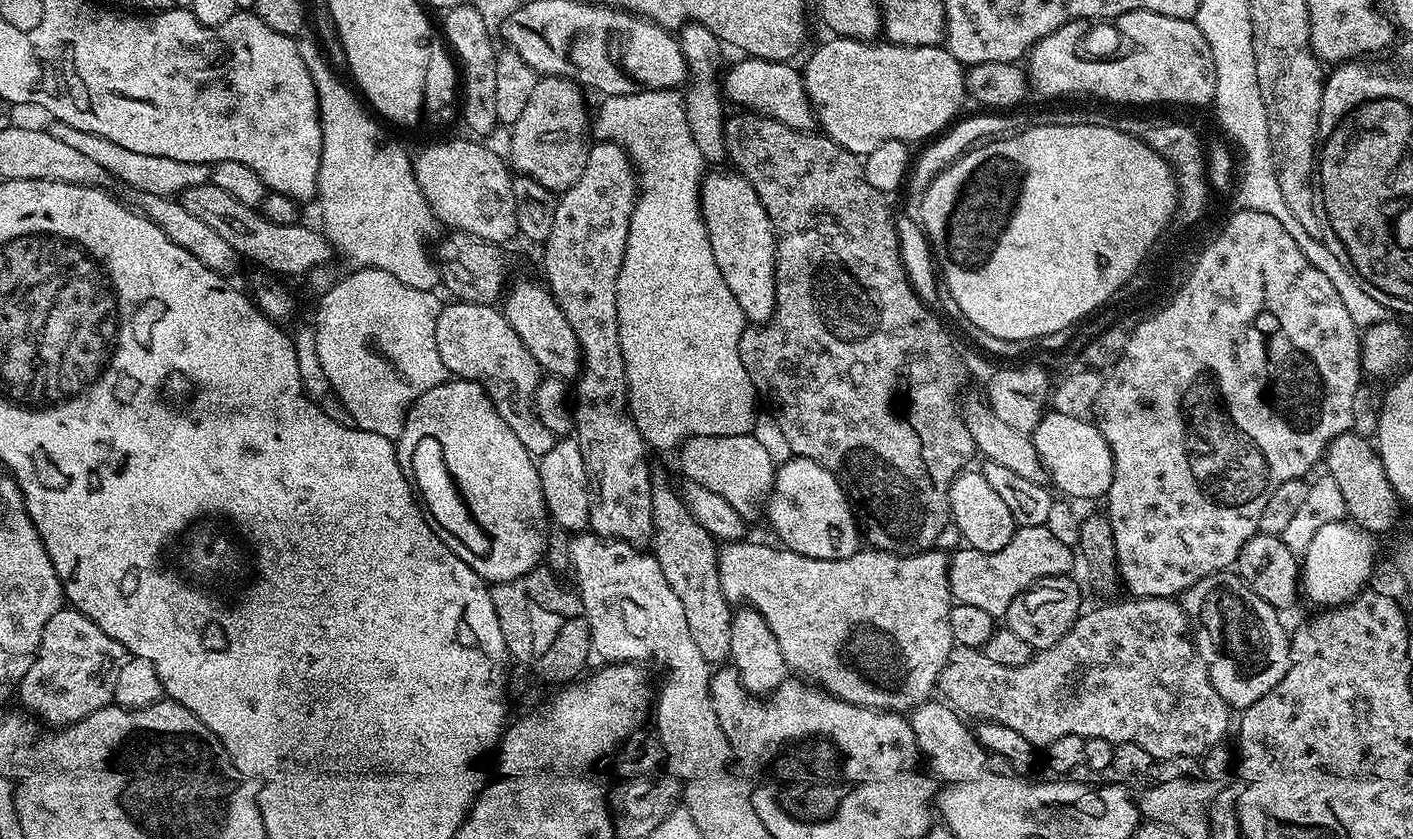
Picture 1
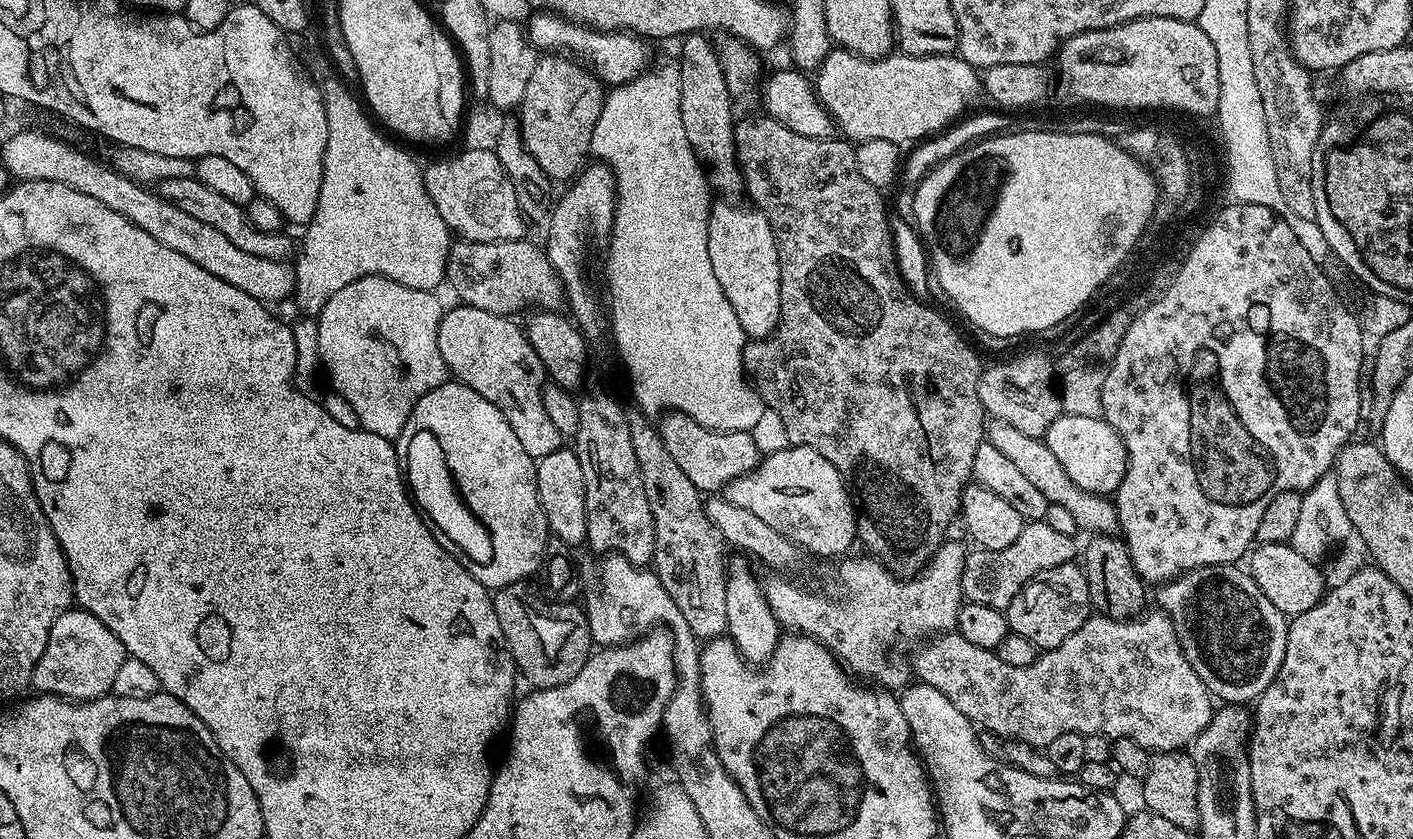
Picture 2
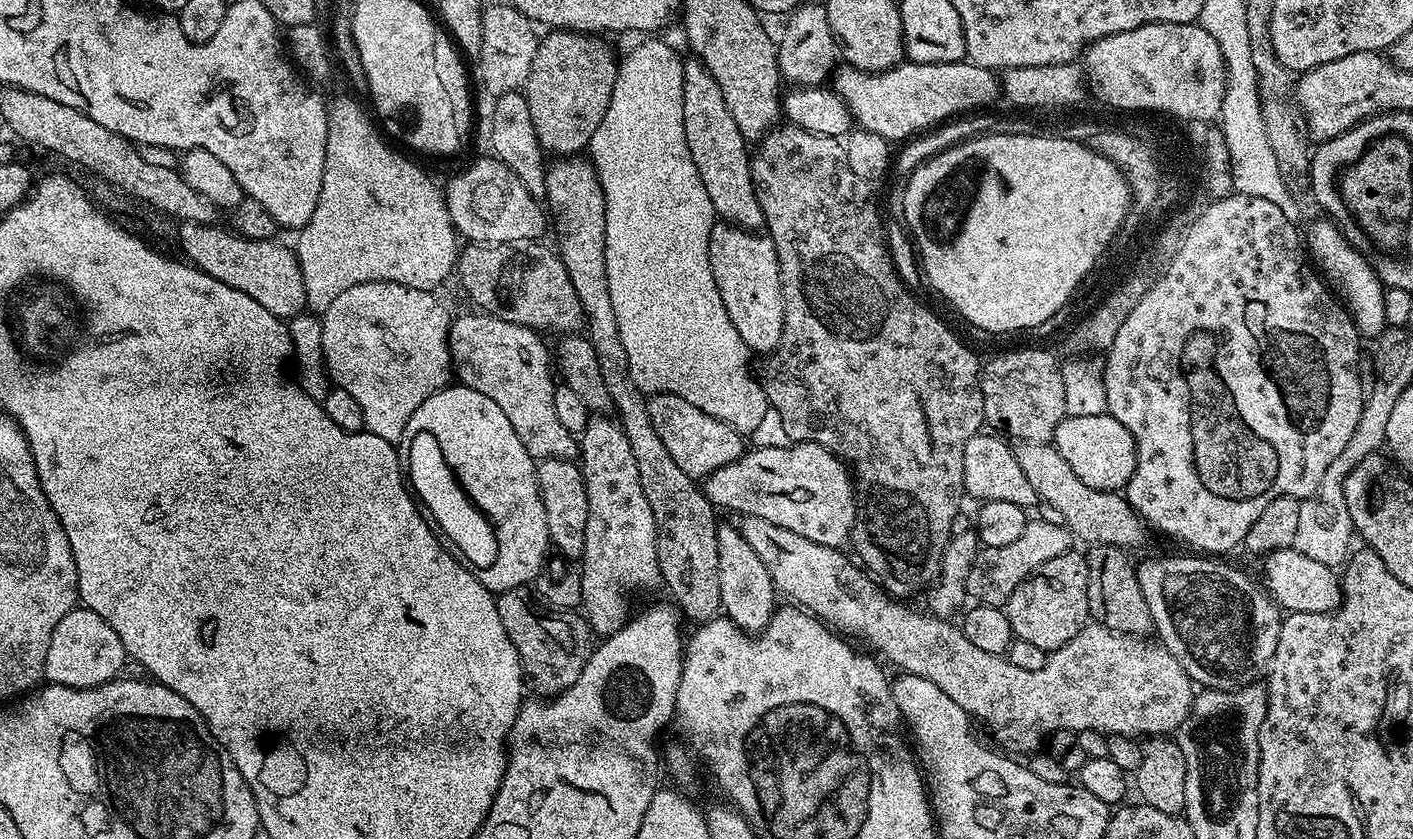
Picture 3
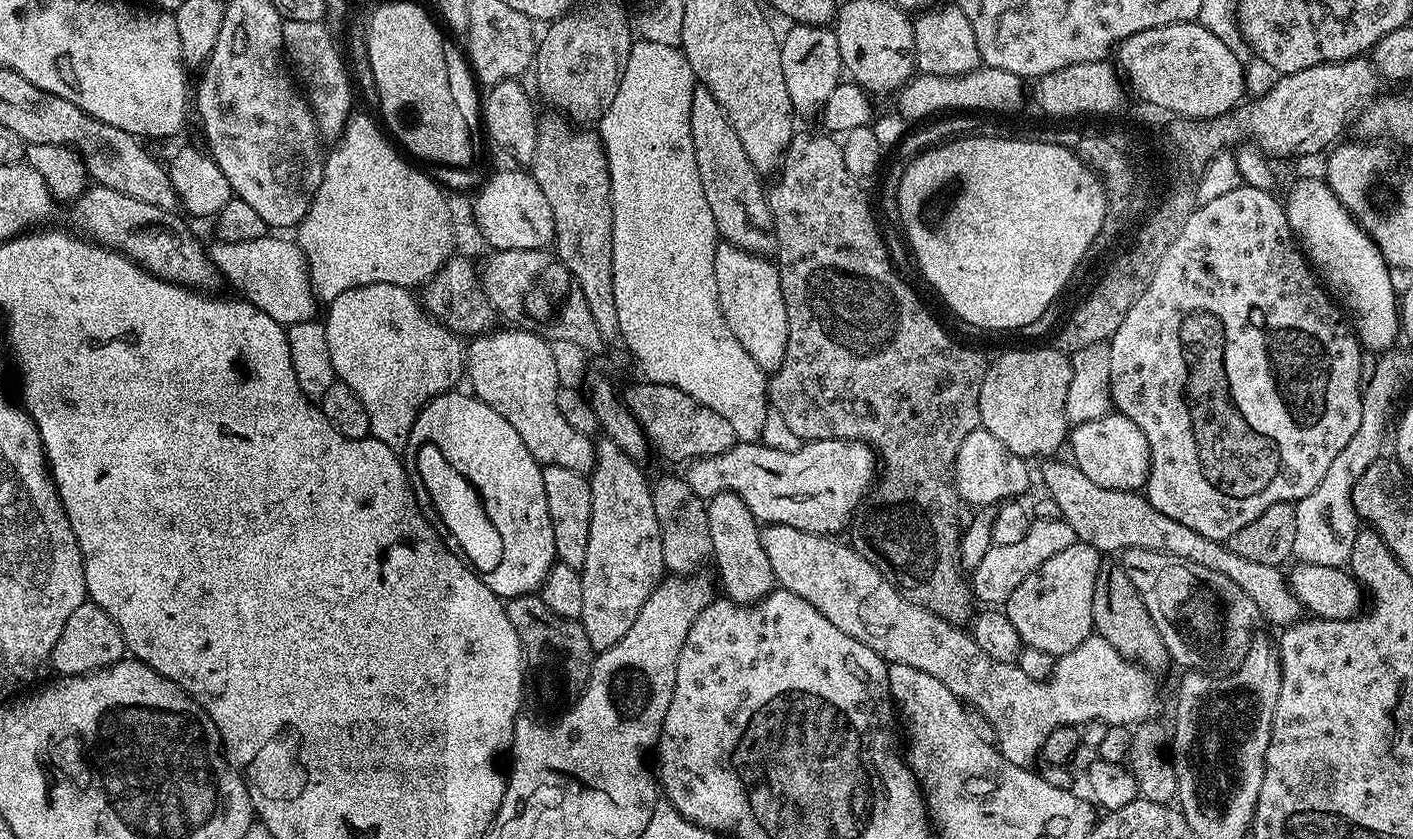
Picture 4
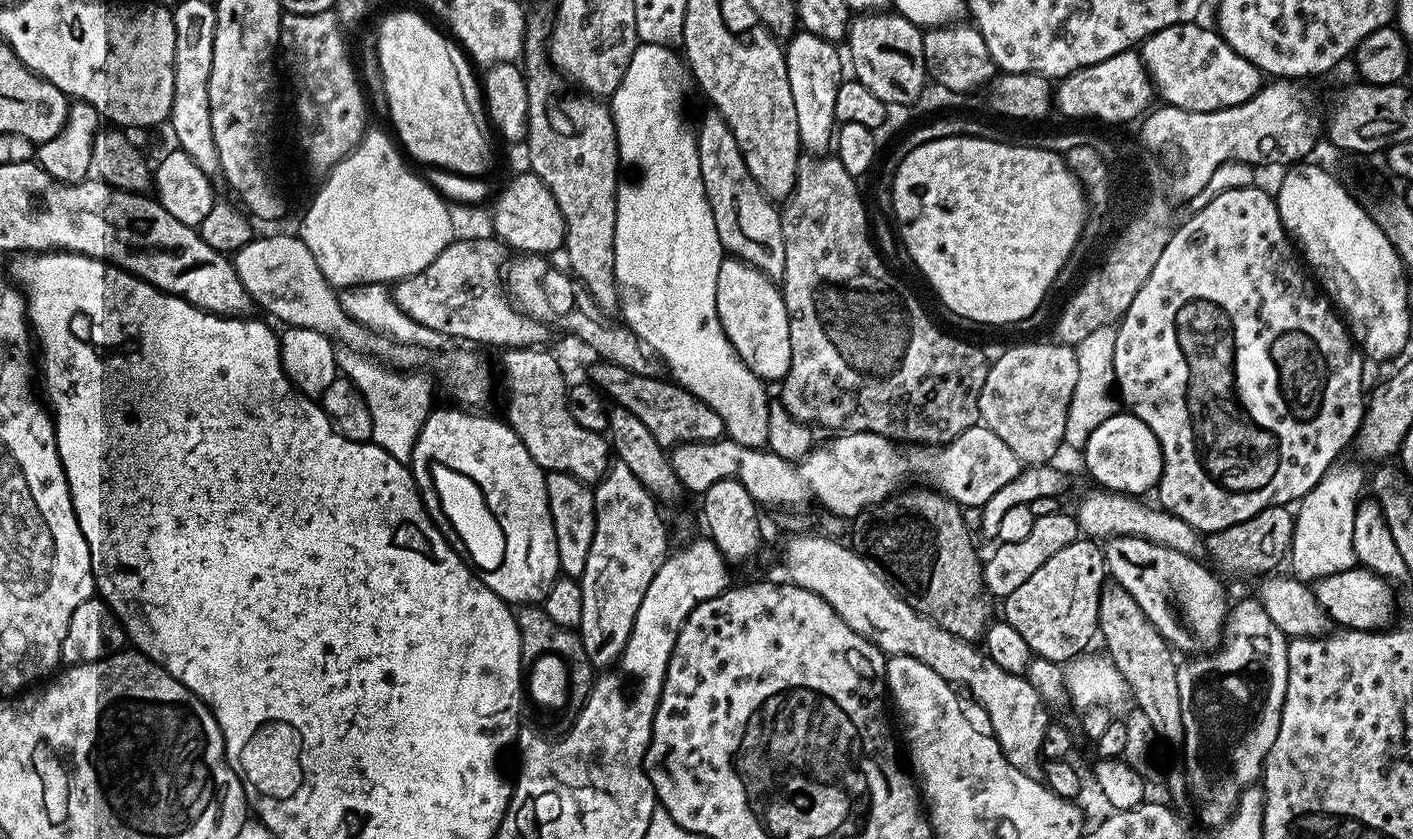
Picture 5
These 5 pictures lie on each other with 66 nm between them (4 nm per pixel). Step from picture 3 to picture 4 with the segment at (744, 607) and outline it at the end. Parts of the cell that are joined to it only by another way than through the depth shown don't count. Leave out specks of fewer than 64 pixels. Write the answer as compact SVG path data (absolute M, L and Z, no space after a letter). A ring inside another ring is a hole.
M733 492L714 494L707 501L706 522L710 526L712 543L711 559L716 560L716 572L720 575L720 584L724 587L723 595L736 604L754 605L762 597L773 591L776 579L774 570L770 570L770 558L762 550L761 525L756 516L750 514L750 506Z

